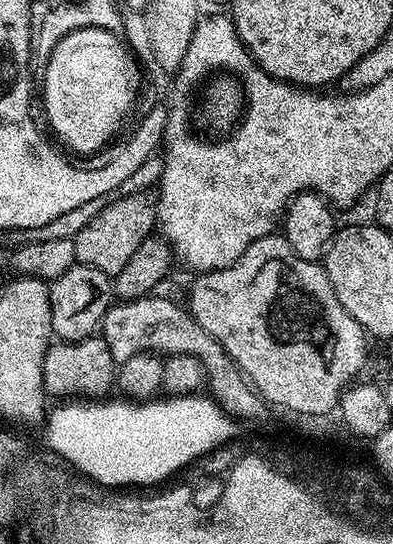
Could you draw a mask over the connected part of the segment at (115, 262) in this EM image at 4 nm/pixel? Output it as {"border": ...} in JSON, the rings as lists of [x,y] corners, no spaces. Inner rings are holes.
{"border":[[[149,189],[133,195],[120,195],[108,202],[103,204],[105,207],[81,231],[79,228],[75,232],[72,244],[77,263],[102,269],[102,273],[115,277],[118,273],[122,273],[126,261],[134,257],[138,245],[142,245],[142,241],[146,241],[153,234],[157,226],[158,195],[155,190]],[[112,201],[113,203],[108,203]]]}

